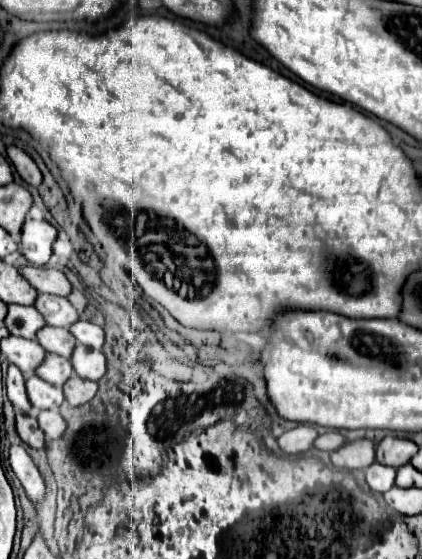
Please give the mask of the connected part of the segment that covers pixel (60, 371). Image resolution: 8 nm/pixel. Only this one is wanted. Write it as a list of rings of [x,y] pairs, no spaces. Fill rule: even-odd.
[[[47,353],[45,363],[41,363],[41,367],[37,367],[35,375],[55,387],[61,387],[65,383],[65,379],[69,379],[73,375],[73,367],[71,367],[69,359]]]

